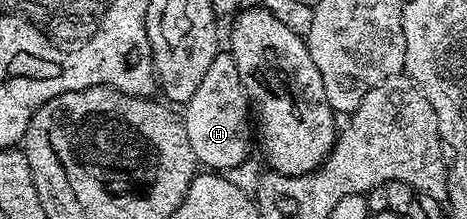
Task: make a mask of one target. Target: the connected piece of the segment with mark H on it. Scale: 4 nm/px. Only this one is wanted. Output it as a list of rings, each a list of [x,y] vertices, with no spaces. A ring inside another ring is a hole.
[[[219,52],[212,60],[212,65],[208,67],[208,72],[204,72],[204,80],[196,87],[196,92],[192,92],[192,100],[184,103],[184,121],[188,132],[188,144],[192,144],[192,152],[196,160],[207,171],[210,172],[230,172],[237,166],[242,166],[246,162],[246,157],[250,154],[250,138],[252,142],[252,107],[250,97],[246,95],[244,84],[240,80],[240,71],[236,69],[236,60],[228,52]]]

